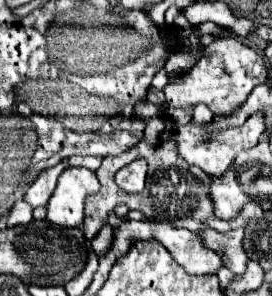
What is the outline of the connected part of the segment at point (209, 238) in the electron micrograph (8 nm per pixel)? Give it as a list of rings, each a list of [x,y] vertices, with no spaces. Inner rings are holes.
[[[205,228],[203,232],[199,232],[199,238],[203,240],[203,244],[207,244],[213,252],[219,252],[219,256],[223,256],[225,266],[235,272],[235,274],[243,274],[245,272],[245,264],[247,264],[247,254],[243,250],[243,230],[229,230],[229,232],[217,232],[213,228]]]

